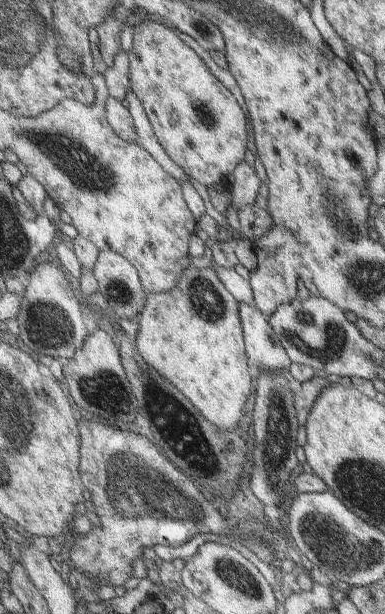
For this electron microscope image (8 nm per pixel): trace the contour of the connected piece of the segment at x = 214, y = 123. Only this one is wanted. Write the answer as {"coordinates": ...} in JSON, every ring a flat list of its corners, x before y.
{"coordinates":[[143,19,134,26,130,52,126,52,126,56,128,58,128,71,126,71,126,75,122,78,127,81,128,86,130,86,130,91,140,102,158,144,160,144,161,148,172,162,178,165,188,177,196,180,196,182,204,185,206,188,212,185,217,187,221,184,221,181,225,181,226,174,236,170,239,163,243,161,244,150,246,150,246,120,244,120,244,114,242,114,240,106,238,106,236,100,232,98,232,94,206,70,206,66,202,64,202,60,200,60,176,34,172,34,168,28,162,26,162,24,158,24,158,22]]}

